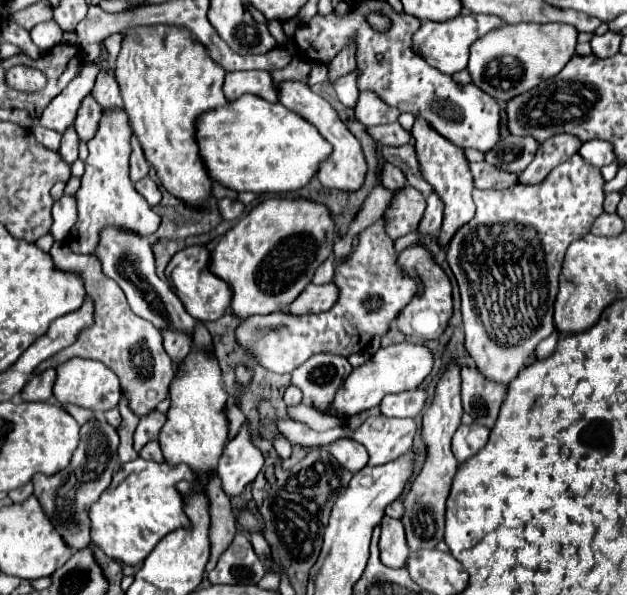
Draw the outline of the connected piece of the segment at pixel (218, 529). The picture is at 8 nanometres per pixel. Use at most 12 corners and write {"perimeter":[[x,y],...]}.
{"perimeter":[[217,475],[207,483],[211,501],[211,571],[237,527]]}

